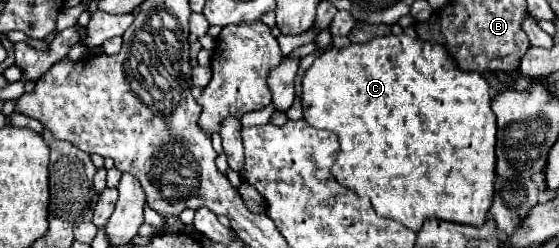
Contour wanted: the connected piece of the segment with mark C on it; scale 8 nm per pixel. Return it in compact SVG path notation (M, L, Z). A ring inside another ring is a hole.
M388 34L388 36L376 36L370 42L364 44L350 44L348 48L332 48L324 52L320 58L314 60L310 70L306 70L302 78L302 104L304 104L304 120L310 126L326 128L338 134L340 138L340 152L336 156L336 162L332 166L334 176L338 182L342 182L346 188L356 192L360 198L368 198L376 210L378 216L392 218L400 222L402 226L418 232L426 218L440 218L456 224L470 224L470 226L484 226L488 218L490 204L494 200L494 178L496 178L496 135L498 127L496 116L490 108L490 86L478 72L462 72L450 60L450 54L446 48L434 42L424 42L420 38L410 38L408 34Z

